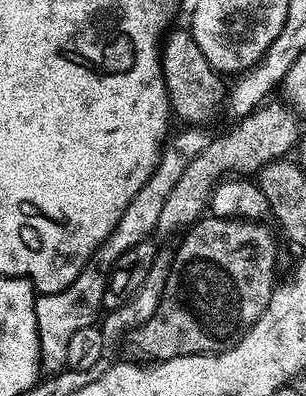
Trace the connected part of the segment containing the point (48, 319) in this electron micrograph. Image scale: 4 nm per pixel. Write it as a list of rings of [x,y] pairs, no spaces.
[[[149,177],[145,186],[137,190],[133,202],[129,202],[125,214],[121,214],[121,222],[113,226],[109,238],[105,238],[103,245],[91,255],[91,259],[87,261],[75,281],[60,292],[36,295],[39,359],[44,373],[56,374],[67,368],[66,354],[70,338],[75,331],[94,325],[100,319],[103,296],[107,293],[107,277],[111,269],[115,267],[115,260],[121,254],[125,254],[125,250],[129,250],[137,242],[148,239],[155,232],[157,218],[161,218],[161,206],[165,206],[165,198],[169,198],[169,190],[173,190],[172,184],[165,188],[165,184],[155,184],[154,178]]]

